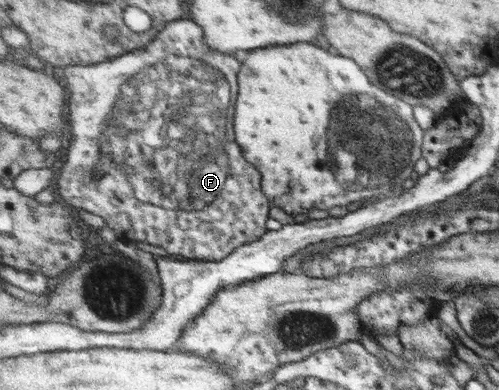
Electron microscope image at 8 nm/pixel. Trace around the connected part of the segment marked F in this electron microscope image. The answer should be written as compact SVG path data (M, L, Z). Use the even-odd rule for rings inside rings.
M185 18L185 20L168 22L167 26L153 35L153 38L155 40L149 44L147 50L139 50L139 52L133 50L133 54L123 52L115 58L90 63L87 66L72 64L62 67L62 73L66 79L65 87L70 94L68 118L72 138L71 147L67 152L67 161L59 169L55 178L56 196L67 201L77 210L83 209L102 217L107 226L114 228L122 239L131 237L136 241L147 241L149 244L166 249L171 257L197 261L220 261L240 246L258 241L268 231L267 220L269 220L269 206L271 204L270 198L262 189L262 174L254 164L246 159L242 148L235 142L233 118L235 118L235 100L237 100L237 92L239 92L239 84L237 84L235 74L239 74L241 62L235 56L213 50L206 43L202 26L199 26L199 23L195 22L194 19ZM159 126L167 126L167 136L159 134Z

